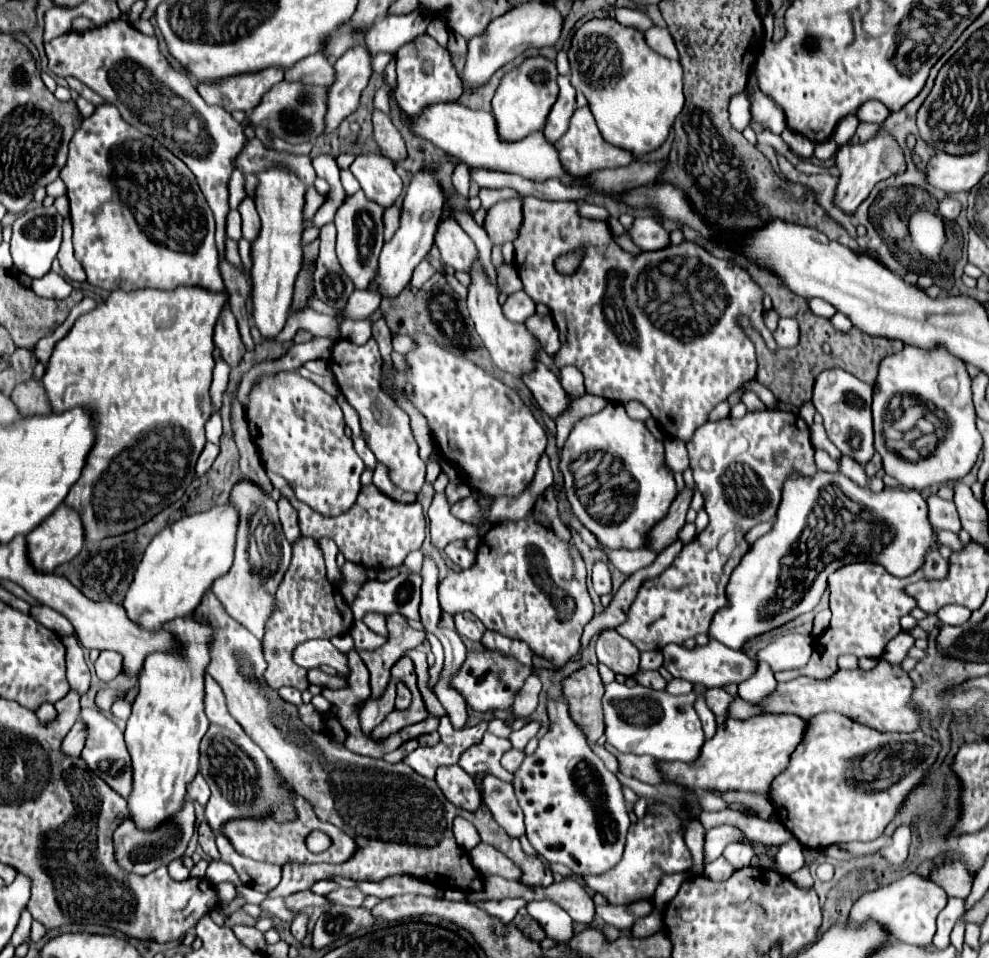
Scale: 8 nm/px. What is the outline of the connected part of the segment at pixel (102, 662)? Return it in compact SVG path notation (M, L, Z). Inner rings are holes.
M102 651L100 657L94 663L96 667L96 675L108 683L112 681L118 673L122 673L122 655L116 651Z

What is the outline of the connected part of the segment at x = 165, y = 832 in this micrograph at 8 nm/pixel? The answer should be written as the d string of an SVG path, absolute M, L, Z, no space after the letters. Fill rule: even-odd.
M190 799L184 801L180 813L176 813L170 819L166 819L164 823L160 823L154 831L138 829L132 819L126 819L114 833L114 849L116 849L118 865L124 867L126 871L132 871L138 875L148 875L154 869L168 865L174 859L180 859L188 847L188 841L194 835L194 823L196 823L196 815L194 815L194 805Z

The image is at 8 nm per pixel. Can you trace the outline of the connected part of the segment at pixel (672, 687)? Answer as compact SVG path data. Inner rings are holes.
M672 679L668 683L668 693L672 695L688 695L692 691L692 683L686 679Z

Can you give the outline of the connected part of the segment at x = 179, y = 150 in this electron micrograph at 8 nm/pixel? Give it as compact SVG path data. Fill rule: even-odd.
M116 19L112 23L106 23L102 27L94 27L88 31L70 31L66 35L60 35L48 43L46 47L46 57L48 57L48 67L54 75L58 77L76 77L82 83L86 83L92 91L96 91L100 97L106 99L106 103L118 107L122 119L136 127L138 131L154 137L156 141L164 143L178 159L184 159L186 167L196 175L196 181L214 213L216 219L216 247L224 255L224 239L226 239L226 215L228 215L228 177L234 171L232 159L240 153L240 147L244 147L244 135L242 135L242 125L236 123L228 111L220 107L208 105L196 91L196 87L190 81L188 71L176 69L170 65L170 61L162 55L160 43L156 37L148 37L134 29L130 23Z

